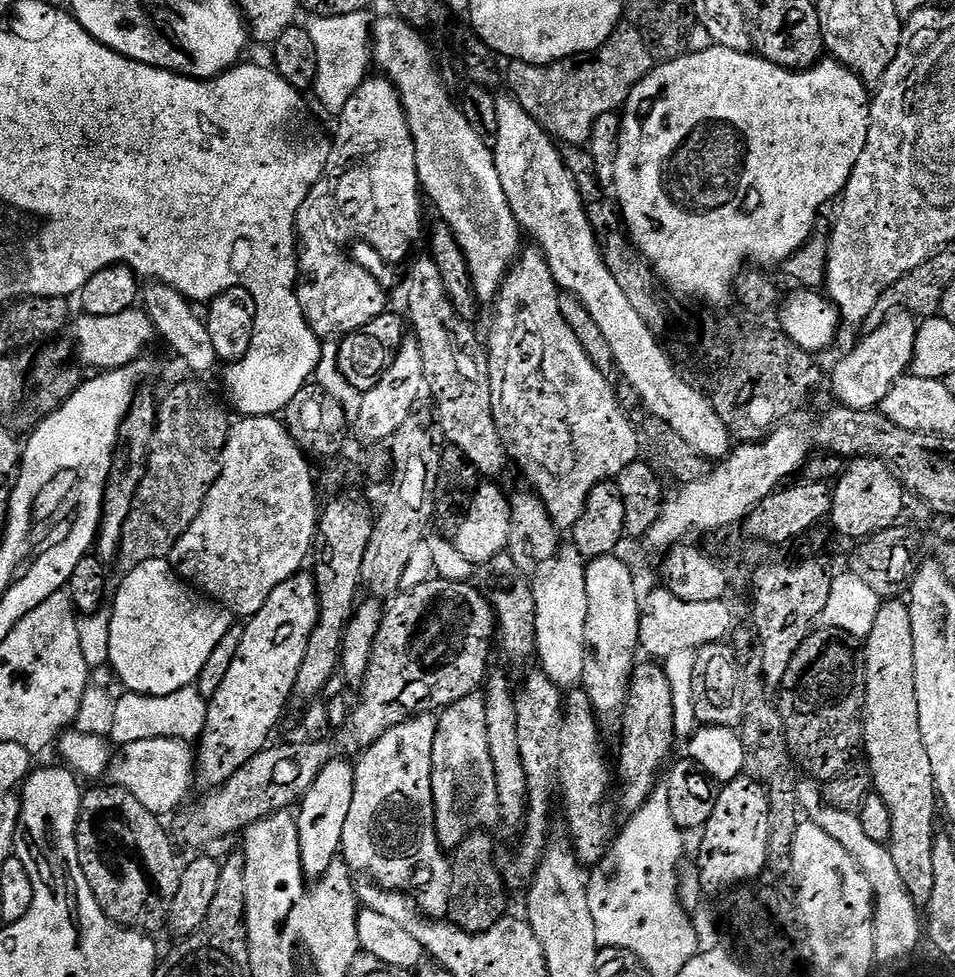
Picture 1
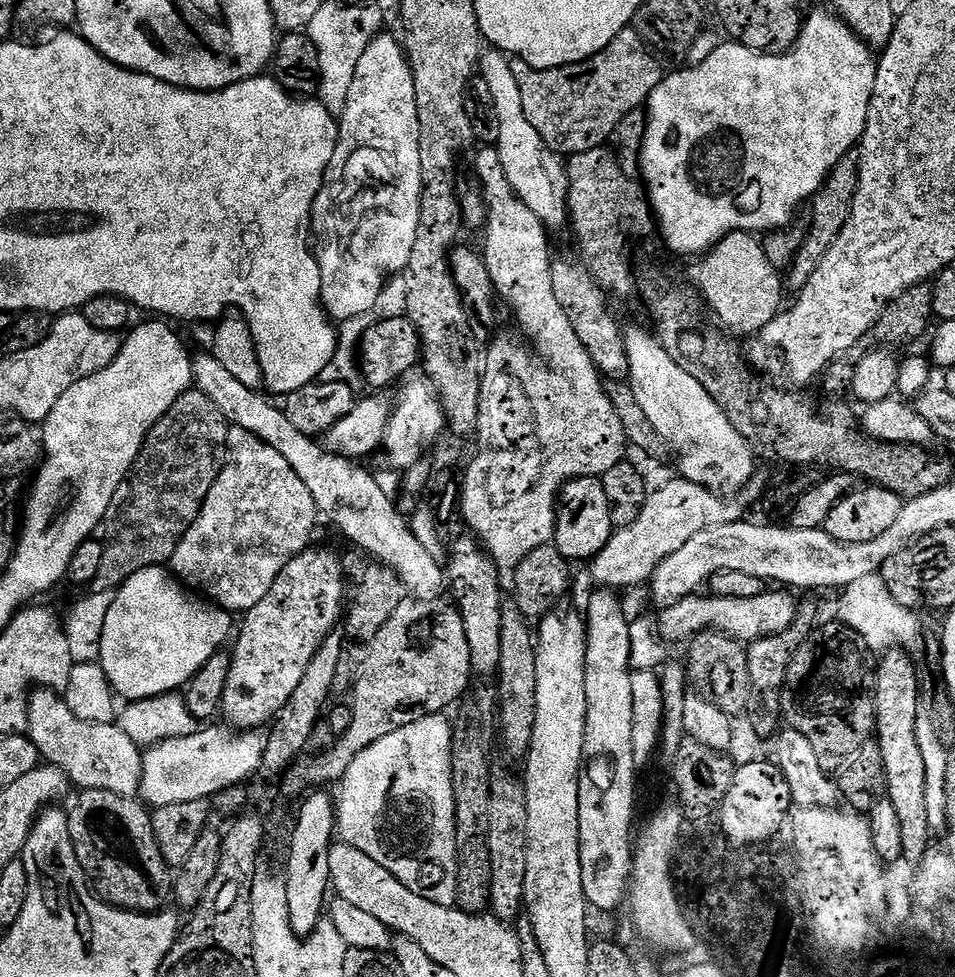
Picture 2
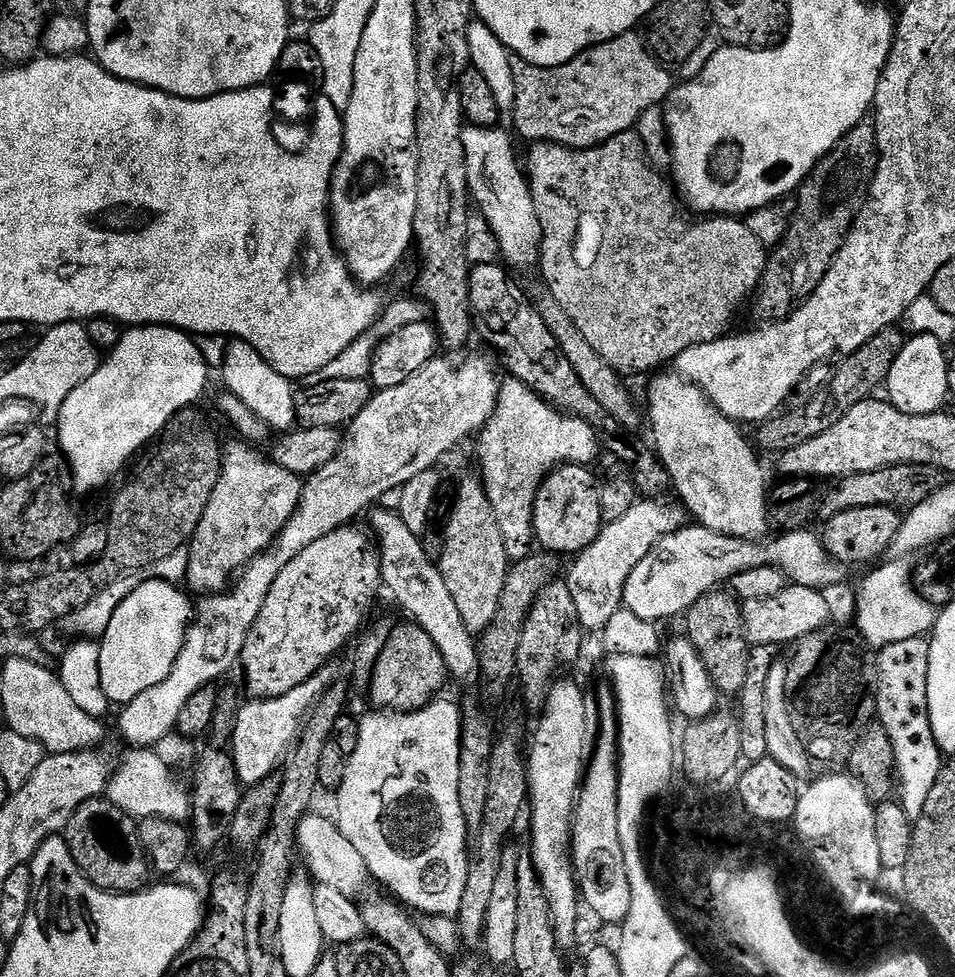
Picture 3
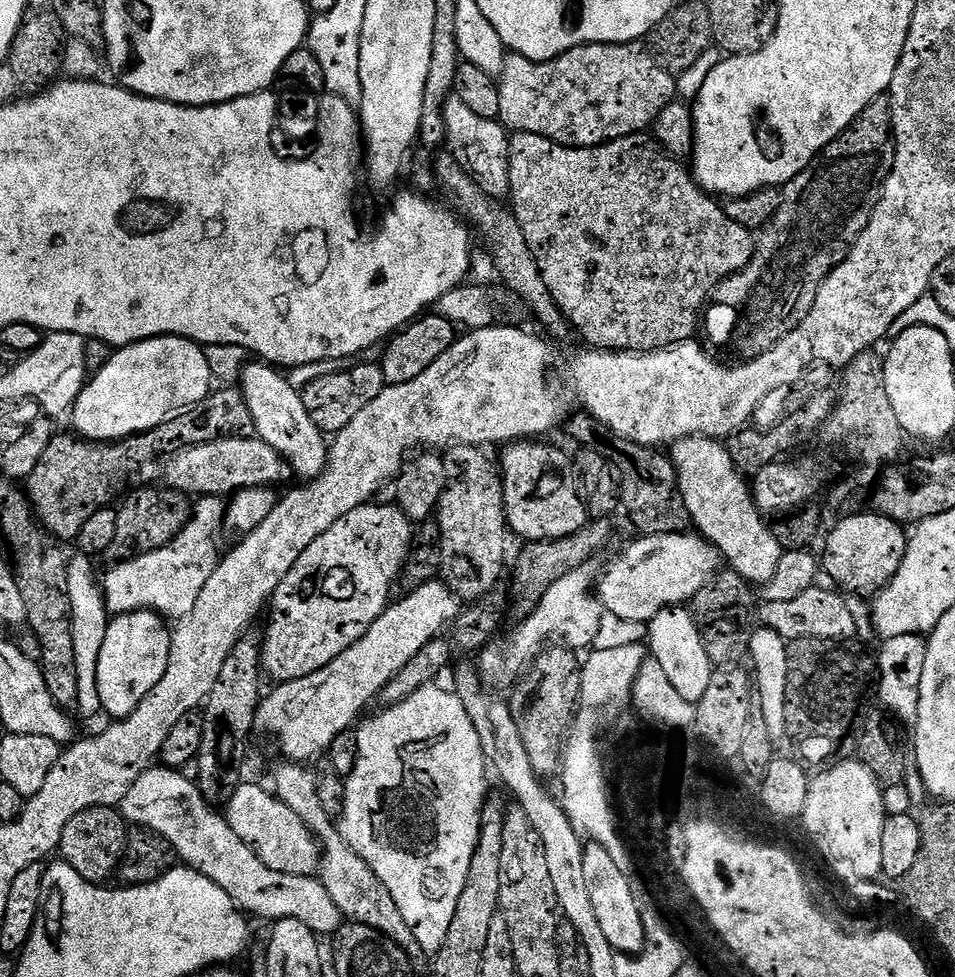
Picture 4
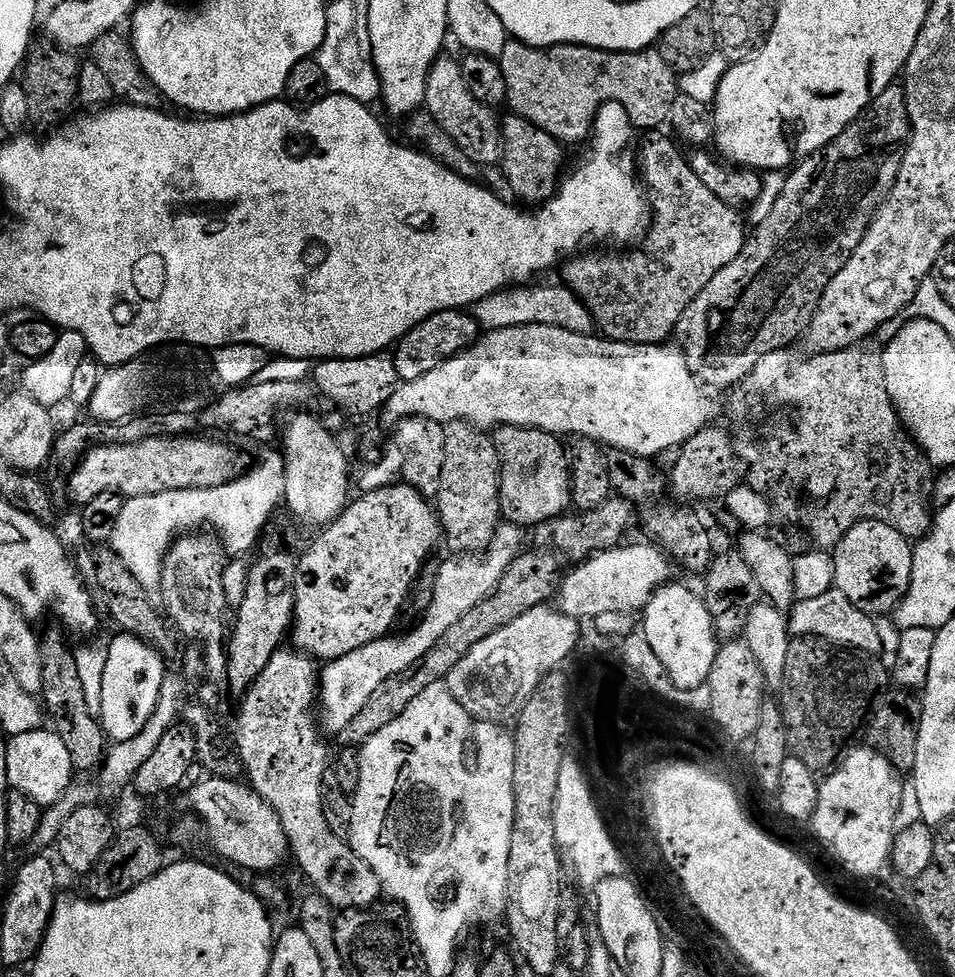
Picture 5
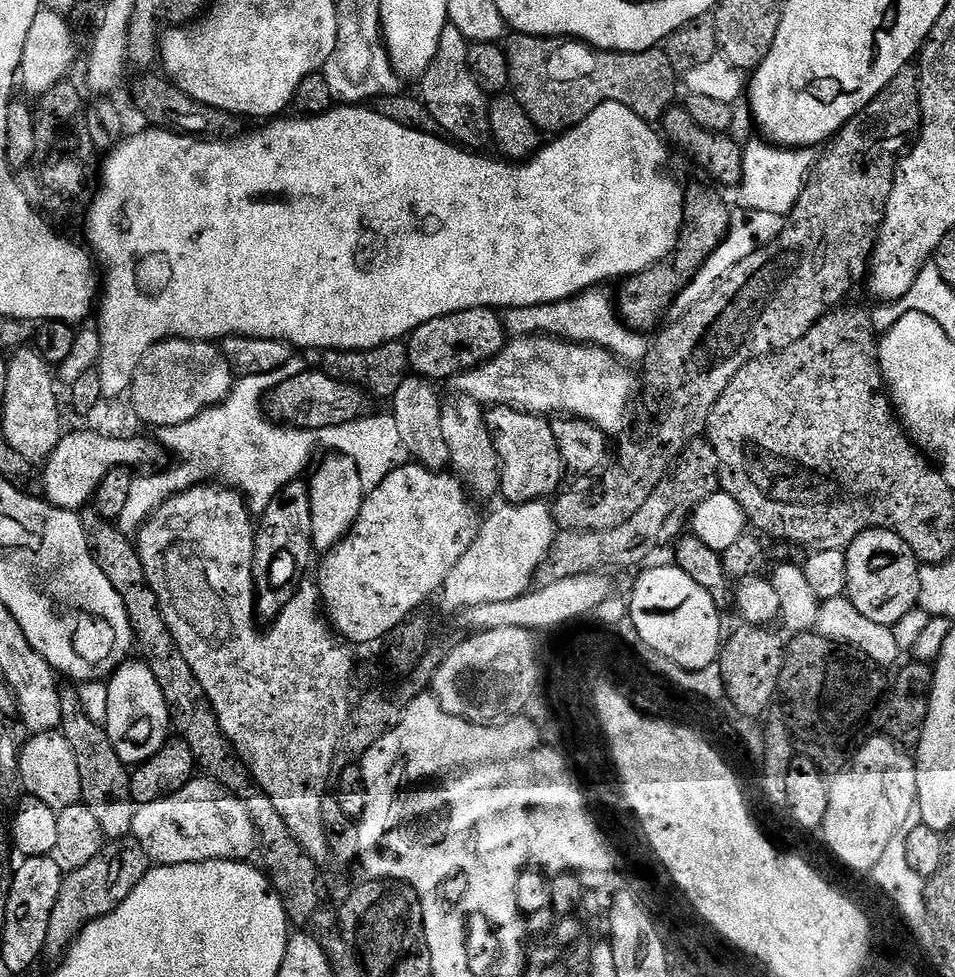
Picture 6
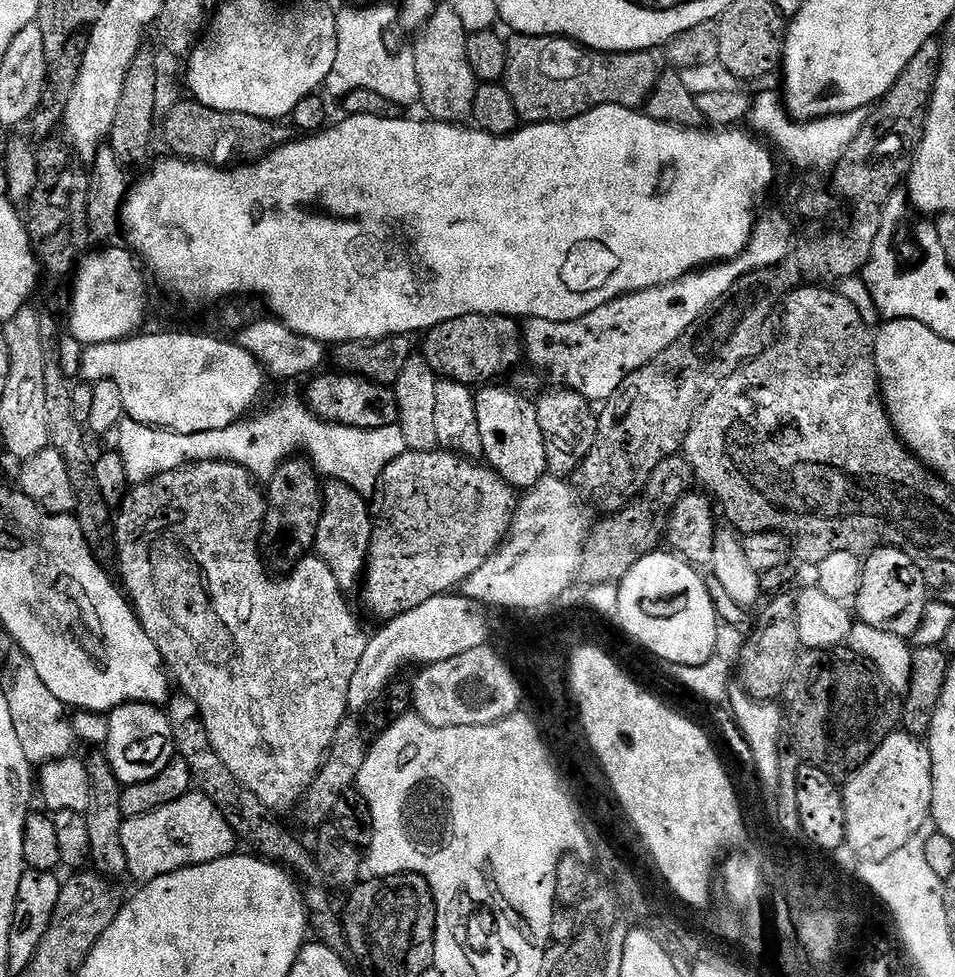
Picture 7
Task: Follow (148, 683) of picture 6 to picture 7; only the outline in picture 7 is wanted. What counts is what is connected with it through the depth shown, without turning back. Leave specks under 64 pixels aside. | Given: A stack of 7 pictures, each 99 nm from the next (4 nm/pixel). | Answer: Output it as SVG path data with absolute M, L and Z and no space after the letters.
M131 703L112 709L107 717L110 722L110 738L106 745L108 765L114 770L121 785L146 782L170 766L177 751L167 711L154 704Z

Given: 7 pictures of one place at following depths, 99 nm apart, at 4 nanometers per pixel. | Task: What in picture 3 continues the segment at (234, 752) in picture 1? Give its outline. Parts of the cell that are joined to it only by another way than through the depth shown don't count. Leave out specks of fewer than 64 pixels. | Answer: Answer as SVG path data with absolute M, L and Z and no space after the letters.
M345 526L326 534L326 538L318 538L318 542L310 542L310 546L274 578L274 586L270 586L262 610L258 610L258 618L248 632L238 661L239 667L244 667L244 688L251 699L269 700L302 686L302 682L329 663L331 656L338 655L347 646L348 639L363 626L364 615L371 610L376 591L382 588L380 553L373 537L365 532L359 532L356 526Z

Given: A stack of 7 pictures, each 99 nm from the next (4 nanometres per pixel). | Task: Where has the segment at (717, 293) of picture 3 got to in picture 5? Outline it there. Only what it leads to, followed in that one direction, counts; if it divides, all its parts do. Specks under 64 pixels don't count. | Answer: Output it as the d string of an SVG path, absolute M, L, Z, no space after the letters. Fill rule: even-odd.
M508 114L500 124L502 145L502 169L508 179L508 188L520 200L543 202L553 195L561 179L560 167L564 164L564 152L560 141L538 130L530 122L515 114ZM660 130L649 131L648 141L641 146L640 152L638 148L638 176L650 205L650 227L643 237L644 245L637 252L625 251L628 252L625 256L580 254L563 265L563 286L572 292L579 303L581 300L588 307L593 322L607 339L620 340L623 344L665 343L675 333L690 302L706 290L710 278L714 278L718 270L730 266L730 262L742 254L746 243L741 213L714 198L714 193L703 184L698 174L694 174L689 157L680 153L681 145L671 135L663 136L662 133Z

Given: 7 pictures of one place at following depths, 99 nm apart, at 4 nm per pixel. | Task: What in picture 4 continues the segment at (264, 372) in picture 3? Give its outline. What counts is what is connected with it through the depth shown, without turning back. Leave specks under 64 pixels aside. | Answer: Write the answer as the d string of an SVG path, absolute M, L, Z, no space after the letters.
M248 362L238 384L244 393L246 404L250 406L250 414L254 414L254 426L259 440L274 446L297 477L319 476L328 460L330 444L325 433L314 426L314 418L306 414L300 393L294 390L294 386L290 386L287 375L267 362Z

